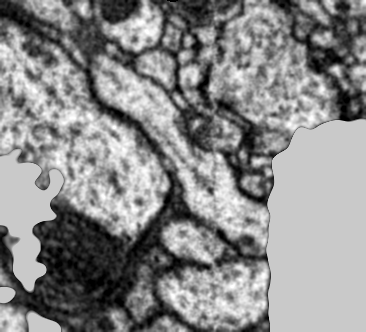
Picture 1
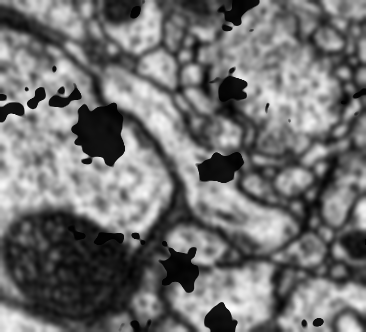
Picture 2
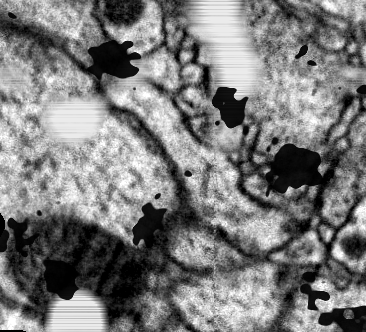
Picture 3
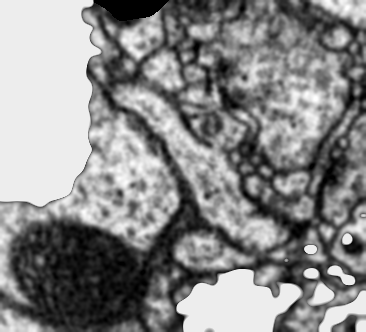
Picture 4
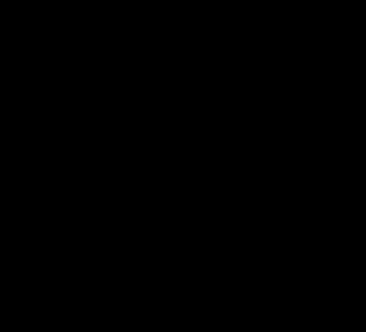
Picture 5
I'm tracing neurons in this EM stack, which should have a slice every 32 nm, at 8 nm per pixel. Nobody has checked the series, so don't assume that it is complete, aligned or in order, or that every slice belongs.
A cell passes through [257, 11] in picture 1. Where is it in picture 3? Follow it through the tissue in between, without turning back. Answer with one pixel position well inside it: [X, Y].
[292, 89]

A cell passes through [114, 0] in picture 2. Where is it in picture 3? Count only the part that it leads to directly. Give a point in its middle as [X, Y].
[130, 17]

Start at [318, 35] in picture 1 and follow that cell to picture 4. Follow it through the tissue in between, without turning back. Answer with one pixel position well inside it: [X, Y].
[336, 38]

